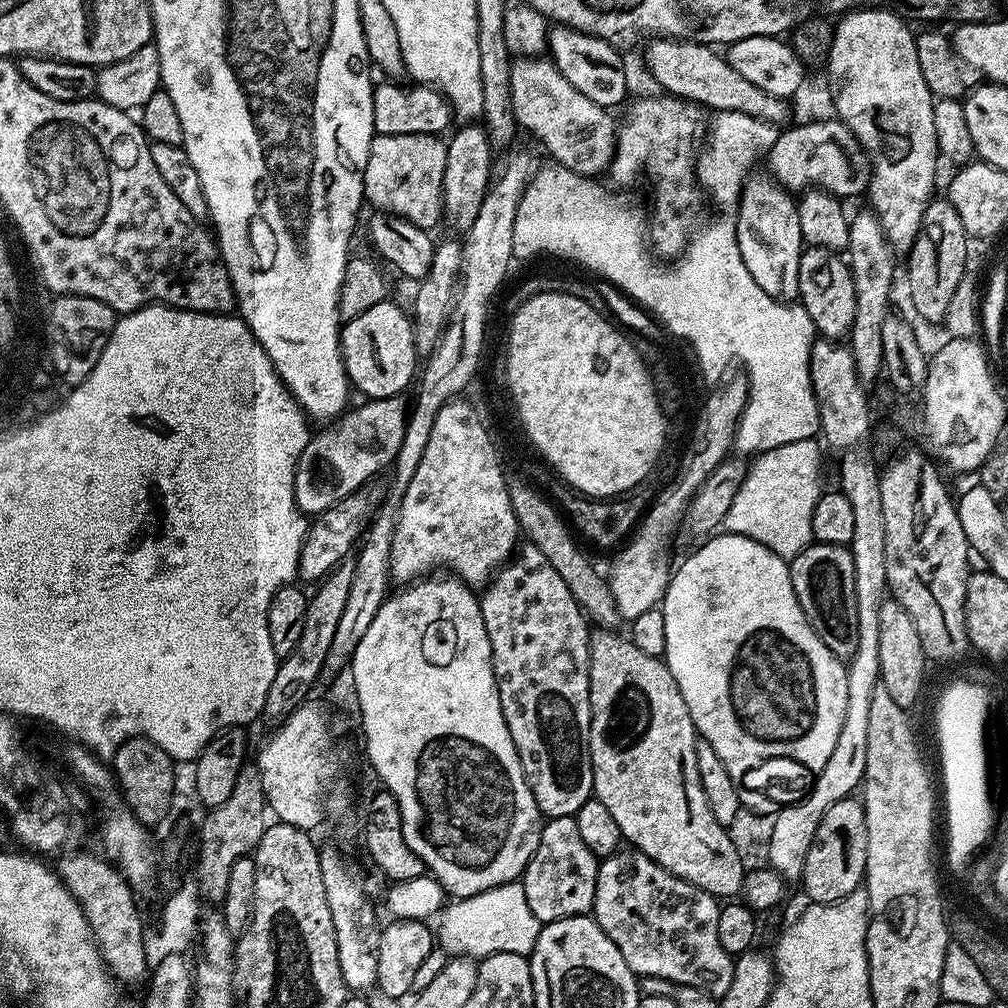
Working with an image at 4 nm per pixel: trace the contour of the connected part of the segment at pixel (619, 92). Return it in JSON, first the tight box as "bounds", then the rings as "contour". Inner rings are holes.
{"bounds":[547,26,628,110],"contour":[[[556,26],[547,33],[547,51],[562,78],[566,78],[566,82],[570,82],[574,90],[582,90],[586,98],[598,102],[609,110],[615,109],[615,104],[625,103],[628,76],[624,73],[623,62],[620,61],[621,53],[613,45],[606,43],[605,40],[599,40],[596,36],[576,32],[573,28]]]}

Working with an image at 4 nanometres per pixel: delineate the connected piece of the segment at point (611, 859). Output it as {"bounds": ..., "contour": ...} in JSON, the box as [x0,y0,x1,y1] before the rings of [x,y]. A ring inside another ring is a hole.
{"bounds":[591,846,736,998],"contour":[[[631,846],[621,847],[611,856],[603,857],[599,866],[591,915],[596,925],[608,935],[610,942],[618,946],[622,958],[626,958],[626,966],[630,966],[637,977],[653,976],[670,984],[694,986],[713,998],[724,996],[726,990],[730,990],[736,966],[734,957],[718,938],[718,914],[722,904],[717,897],[670,874],[658,866],[658,862]]]}

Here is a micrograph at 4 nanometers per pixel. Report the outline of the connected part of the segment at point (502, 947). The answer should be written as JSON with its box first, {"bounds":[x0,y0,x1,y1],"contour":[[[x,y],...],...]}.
{"bounds":[439,882,542,958],"contour":[[[520,882],[503,884],[488,892],[479,892],[476,896],[457,899],[439,913],[439,920],[439,947],[452,956],[473,958],[499,952],[528,956],[534,950],[542,927],[540,920],[534,918],[530,910],[530,902],[526,902],[526,890]]]}

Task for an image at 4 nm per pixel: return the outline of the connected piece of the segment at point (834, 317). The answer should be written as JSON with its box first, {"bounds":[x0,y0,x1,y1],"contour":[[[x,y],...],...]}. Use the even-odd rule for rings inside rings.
{"bounds":[798,247,855,341],"contour":[[[805,247],[804,251],[800,253],[798,286],[800,287],[799,303],[804,305],[806,314],[810,314],[817,333],[825,340],[843,341],[854,326],[855,318],[855,284],[849,261],[843,255],[834,253],[828,248]]]}

